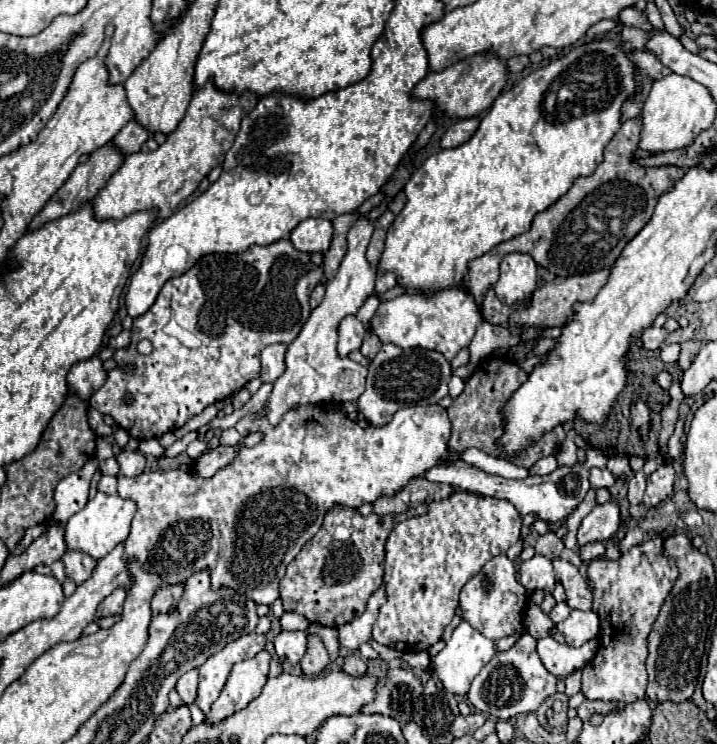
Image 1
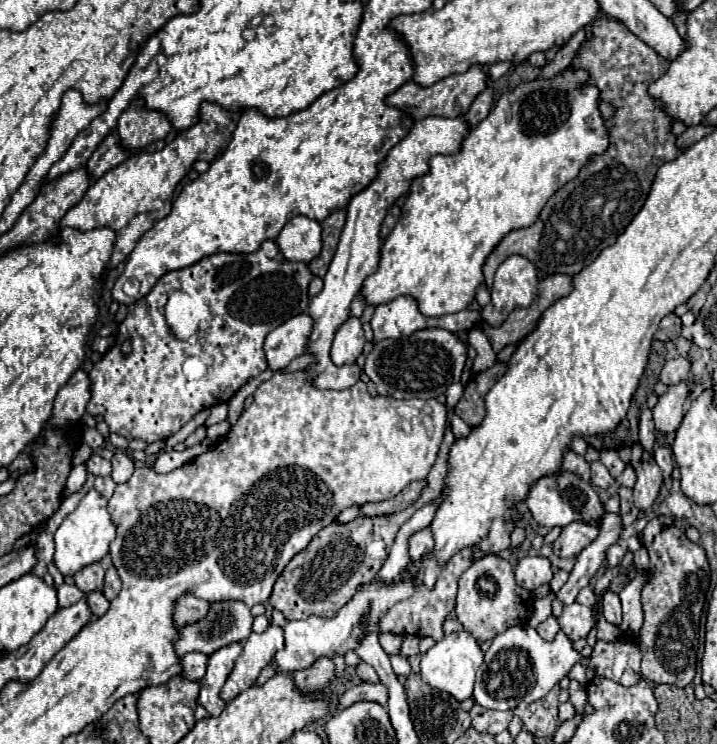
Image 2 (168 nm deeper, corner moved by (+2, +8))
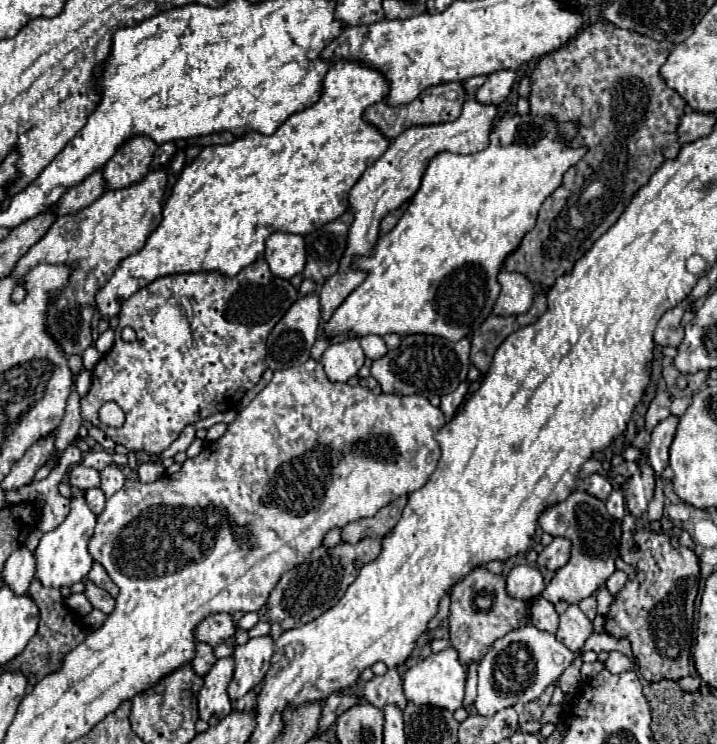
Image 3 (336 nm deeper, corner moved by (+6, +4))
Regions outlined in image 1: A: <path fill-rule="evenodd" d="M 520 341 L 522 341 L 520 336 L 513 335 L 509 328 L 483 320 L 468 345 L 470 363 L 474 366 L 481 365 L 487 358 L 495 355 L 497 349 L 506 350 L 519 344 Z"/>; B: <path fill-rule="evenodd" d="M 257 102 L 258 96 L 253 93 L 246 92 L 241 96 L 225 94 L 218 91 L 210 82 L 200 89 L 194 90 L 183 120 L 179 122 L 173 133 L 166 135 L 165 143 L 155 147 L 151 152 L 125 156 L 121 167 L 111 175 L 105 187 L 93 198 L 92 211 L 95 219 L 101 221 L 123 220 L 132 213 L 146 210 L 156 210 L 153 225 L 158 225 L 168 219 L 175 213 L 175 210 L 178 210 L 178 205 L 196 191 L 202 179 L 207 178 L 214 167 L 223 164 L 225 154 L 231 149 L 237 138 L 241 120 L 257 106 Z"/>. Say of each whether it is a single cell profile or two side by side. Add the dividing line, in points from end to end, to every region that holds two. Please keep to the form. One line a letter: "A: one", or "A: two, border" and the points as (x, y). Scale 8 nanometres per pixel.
A: one
B: one

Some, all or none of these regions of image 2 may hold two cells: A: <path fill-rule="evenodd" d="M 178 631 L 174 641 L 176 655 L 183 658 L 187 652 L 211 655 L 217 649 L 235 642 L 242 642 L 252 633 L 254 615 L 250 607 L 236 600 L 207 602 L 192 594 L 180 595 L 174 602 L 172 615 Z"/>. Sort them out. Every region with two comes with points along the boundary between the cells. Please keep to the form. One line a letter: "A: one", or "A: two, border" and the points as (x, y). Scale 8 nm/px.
A: two, border (210, 602), (209, 609), (202, 617), (196, 621), (176, 626)

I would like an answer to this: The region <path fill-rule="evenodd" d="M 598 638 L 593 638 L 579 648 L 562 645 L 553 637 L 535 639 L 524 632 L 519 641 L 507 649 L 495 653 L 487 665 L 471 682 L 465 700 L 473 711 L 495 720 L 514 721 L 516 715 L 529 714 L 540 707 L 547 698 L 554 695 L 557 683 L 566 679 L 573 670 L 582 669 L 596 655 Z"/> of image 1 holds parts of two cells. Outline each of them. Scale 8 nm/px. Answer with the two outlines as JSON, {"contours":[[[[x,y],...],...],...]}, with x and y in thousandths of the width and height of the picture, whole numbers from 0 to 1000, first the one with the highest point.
{"contours":[[[[731,849],[713,872],[688,880],[682,891],[675,894],[660,913],[654,930],[651,930],[649,941],[660,956],[667,954],[679,965],[690,968],[717,969],[720,961],[742,958],[763,938],[773,934],[781,914],[755,890],[748,871],[749,860]]],[[[771,856],[749,860],[749,875],[762,899],[780,914],[789,913],[799,901],[812,899],[831,880],[835,871],[834,858],[827,858],[808,871],[784,867]]]]}

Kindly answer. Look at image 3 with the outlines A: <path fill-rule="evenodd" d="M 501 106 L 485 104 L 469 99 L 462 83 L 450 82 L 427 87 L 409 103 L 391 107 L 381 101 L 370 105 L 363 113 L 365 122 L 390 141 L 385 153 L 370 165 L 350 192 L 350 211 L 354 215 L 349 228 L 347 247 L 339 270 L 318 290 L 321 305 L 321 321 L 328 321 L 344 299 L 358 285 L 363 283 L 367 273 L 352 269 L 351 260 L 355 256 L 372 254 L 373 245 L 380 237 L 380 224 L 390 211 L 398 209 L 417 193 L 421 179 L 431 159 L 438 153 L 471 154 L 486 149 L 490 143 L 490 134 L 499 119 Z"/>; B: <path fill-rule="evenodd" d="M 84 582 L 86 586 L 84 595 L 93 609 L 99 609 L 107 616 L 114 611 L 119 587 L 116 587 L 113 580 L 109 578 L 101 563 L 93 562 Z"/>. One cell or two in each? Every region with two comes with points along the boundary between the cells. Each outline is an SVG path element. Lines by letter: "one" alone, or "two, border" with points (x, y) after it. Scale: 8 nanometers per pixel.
A: two, border (466, 97), (462, 103), (460, 113), (453, 120), (409, 126), (390, 142)
B: two, border (86, 578), (101, 586), (115, 598)

